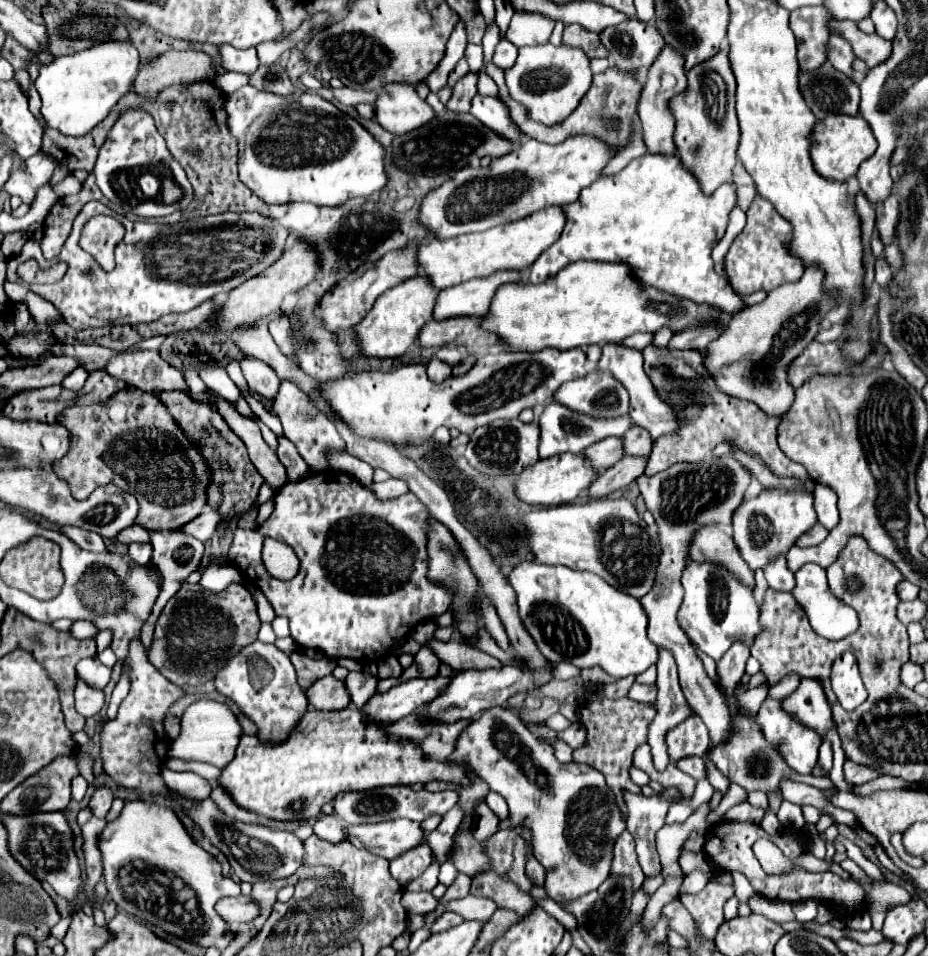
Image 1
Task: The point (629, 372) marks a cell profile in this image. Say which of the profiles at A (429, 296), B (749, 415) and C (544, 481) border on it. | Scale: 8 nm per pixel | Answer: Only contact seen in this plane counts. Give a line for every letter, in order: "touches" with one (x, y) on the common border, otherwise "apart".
A: apart
B: touches (662, 398)
C: apart

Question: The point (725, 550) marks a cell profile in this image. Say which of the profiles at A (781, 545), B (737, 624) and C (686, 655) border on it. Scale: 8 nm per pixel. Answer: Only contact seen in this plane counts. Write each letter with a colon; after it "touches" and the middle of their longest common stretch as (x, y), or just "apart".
A: touches (742, 557)
B: touches (724, 566)
C: touches (692, 537)

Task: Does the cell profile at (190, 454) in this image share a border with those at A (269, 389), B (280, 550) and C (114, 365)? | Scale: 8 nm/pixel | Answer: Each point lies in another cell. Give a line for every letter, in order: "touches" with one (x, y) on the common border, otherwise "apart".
A: apart
B: apart
C: touches (142, 389)

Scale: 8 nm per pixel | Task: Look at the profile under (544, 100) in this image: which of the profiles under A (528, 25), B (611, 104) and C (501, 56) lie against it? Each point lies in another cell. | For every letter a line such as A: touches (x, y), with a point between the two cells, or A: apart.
A: touches (533, 44)
B: touches (526, 109)
C: touches (515, 61)

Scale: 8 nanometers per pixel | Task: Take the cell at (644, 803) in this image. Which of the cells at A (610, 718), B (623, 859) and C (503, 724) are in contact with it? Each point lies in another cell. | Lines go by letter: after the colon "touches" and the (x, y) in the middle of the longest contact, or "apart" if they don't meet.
A: touches (630, 792)
B: touches (636, 852)
C: touches (626, 822)

